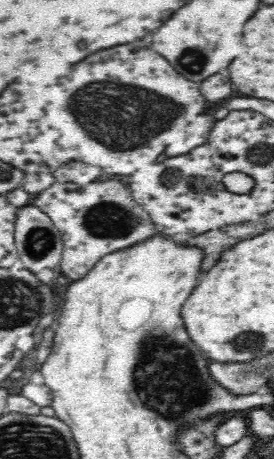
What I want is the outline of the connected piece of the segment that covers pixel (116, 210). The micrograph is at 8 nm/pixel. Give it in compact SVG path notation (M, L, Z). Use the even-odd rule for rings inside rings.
M97 180L85 188L79 188L73 182L56 181L32 196L30 204L46 214L59 229L64 243L59 268L73 281L83 278L107 254L141 245L157 233L151 217L137 204L121 180Z

